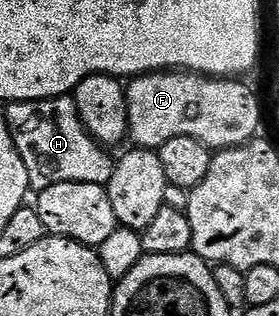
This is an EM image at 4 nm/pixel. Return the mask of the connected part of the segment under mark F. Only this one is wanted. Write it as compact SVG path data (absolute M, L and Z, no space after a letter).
M175 70L138 74L128 83L125 91L129 121L128 141L142 150L158 151L163 144L167 144L167 140L175 140L175 136L191 136L213 152L230 150L242 146L244 142L253 141L260 131L257 129L261 126L261 102L253 95L252 88L241 82L244 81L210 78Z

